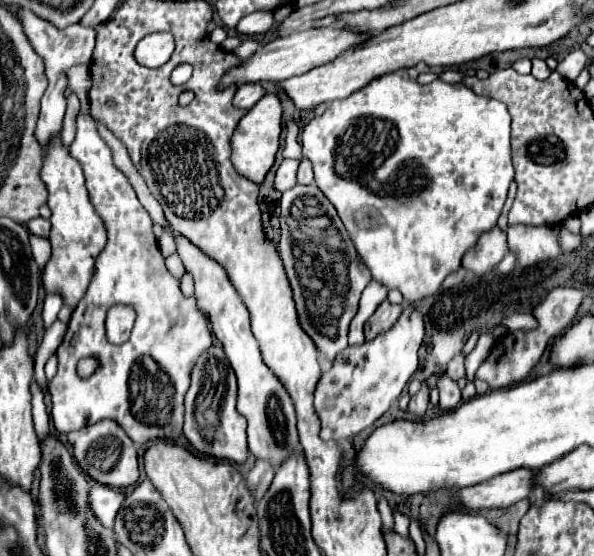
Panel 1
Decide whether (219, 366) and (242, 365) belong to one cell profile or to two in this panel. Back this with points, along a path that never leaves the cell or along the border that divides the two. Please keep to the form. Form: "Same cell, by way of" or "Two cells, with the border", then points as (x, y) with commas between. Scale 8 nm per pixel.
Two cells, with the border (217, 342), (222, 345), (225, 355), (236, 375), (238, 383), (236, 408), (248, 423), (246, 428), (248, 445)

